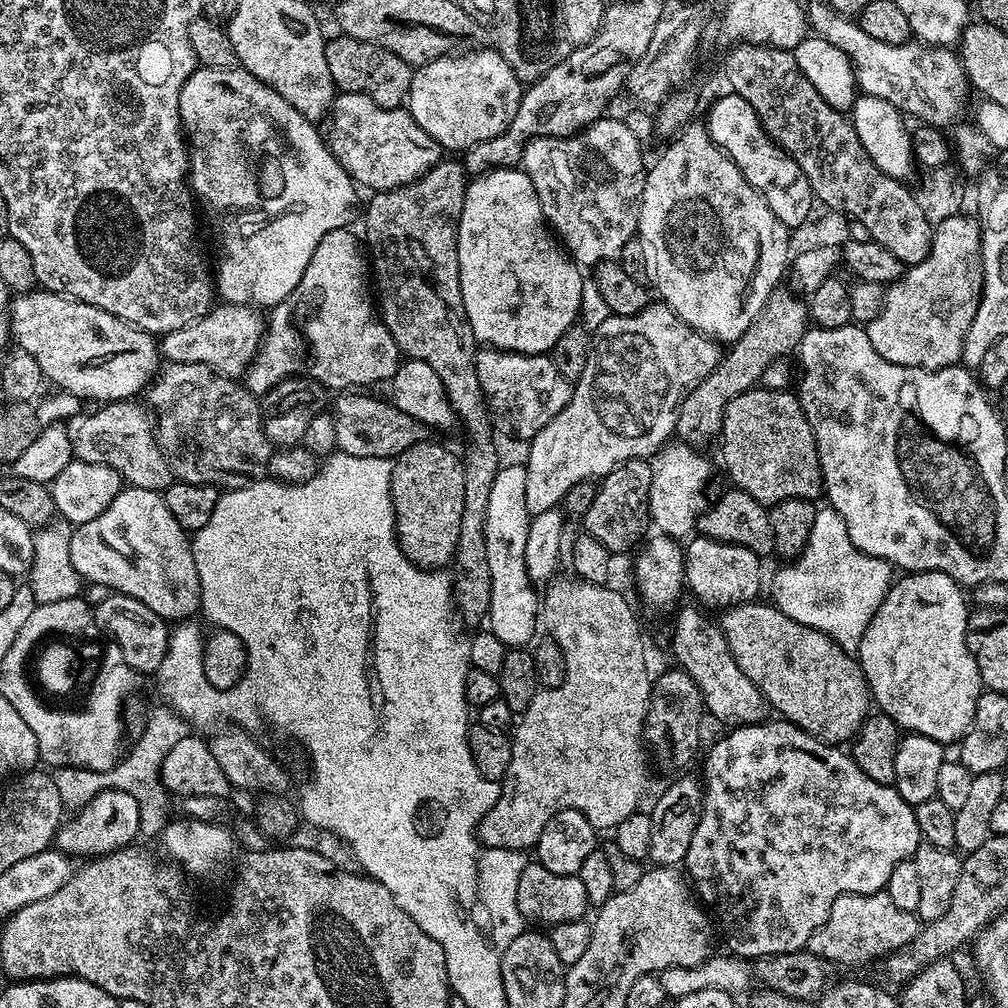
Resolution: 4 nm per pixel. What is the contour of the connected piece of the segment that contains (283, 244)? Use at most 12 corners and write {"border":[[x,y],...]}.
{"border":[[240,68],[248,144],[191,147],[225,304],[275,306],[360,196],[313,121]]}

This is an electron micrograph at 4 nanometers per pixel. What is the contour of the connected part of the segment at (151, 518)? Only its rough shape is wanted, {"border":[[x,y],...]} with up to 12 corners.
{"border":[[123,487],[75,525],[72,566],[87,583],[152,604],[165,559],[140,528],[182,527],[160,492]]}

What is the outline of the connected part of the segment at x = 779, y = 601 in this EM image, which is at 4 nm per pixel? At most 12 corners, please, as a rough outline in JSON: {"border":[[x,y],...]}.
{"border":[[831,506],[775,607],[856,650],[894,583]]}

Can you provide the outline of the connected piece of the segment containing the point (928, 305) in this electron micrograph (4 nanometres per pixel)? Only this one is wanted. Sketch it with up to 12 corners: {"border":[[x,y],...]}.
{"border":[[982,224],[935,225],[928,257],[866,326],[886,362],[960,364],[984,291]]}

